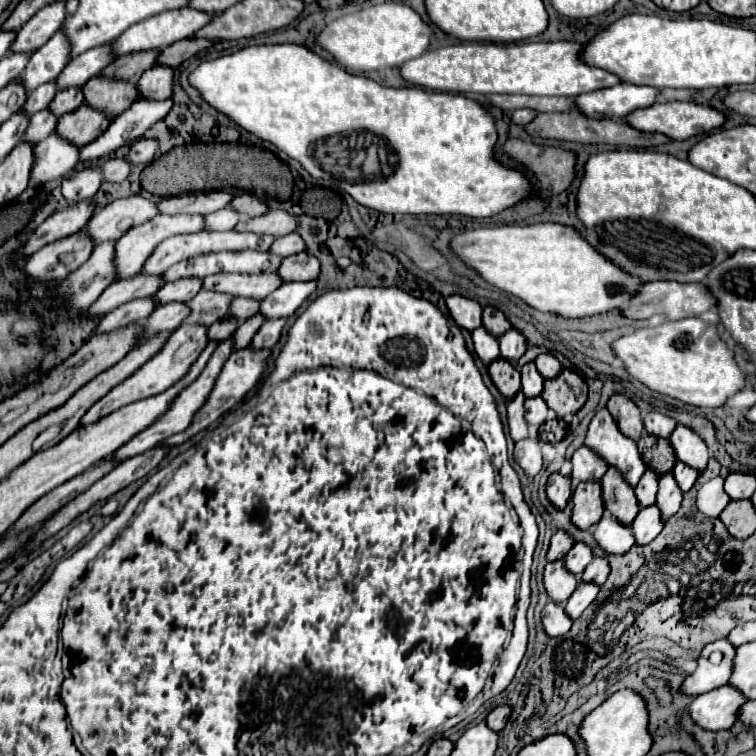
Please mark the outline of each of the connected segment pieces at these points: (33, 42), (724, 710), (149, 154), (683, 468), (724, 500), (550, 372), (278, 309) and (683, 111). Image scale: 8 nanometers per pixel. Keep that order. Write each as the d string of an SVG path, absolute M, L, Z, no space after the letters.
M54 1L42 7L32 19L28 19L20 31L16 33L16 41L12 43L12 51L36 51L40 49L64 23L66 11L64 1Z
M724 685L696 697L690 705L690 717L708 731L730 729L738 721L738 711L746 701L740 689Z
M142 137L130 145L128 157L134 165L148 165L156 157L156 151L158 151L158 139Z
M678 461L678 463L674 465L674 477L676 477L676 481L678 481L678 485L680 485L682 491L688 491L688 489L696 483L698 475L700 475L700 471L692 469L690 465L686 465L686 463L682 463L682 461Z
M714 477L700 487L696 505L704 515L718 517L722 513L722 509L728 505L728 501L730 501L730 497L724 491L724 477Z
M540 353L538 357L536 357L536 367L540 369L540 375L544 377L544 379L552 379L552 377L556 377L558 373L560 373L560 361L552 355L552 353Z
M292 281L278 287L272 295L268 295L262 305L260 313L266 319L290 317L312 293L316 291L316 281Z
M666 101L654 103L648 109L638 109L626 117L632 127L648 133L664 133L670 139L684 141L694 135L708 133L724 125L726 117L710 105Z

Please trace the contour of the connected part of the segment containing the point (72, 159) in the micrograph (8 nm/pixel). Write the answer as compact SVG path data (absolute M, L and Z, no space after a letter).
M56 131L36 147L36 163L32 167L32 185L44 185L56 177L64 177L76 169L80 147L64 139Z

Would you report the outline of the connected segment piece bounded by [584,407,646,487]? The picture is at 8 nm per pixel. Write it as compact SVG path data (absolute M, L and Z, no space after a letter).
M602 407L592 417L584 443L594 451L598 451L600 455L604 455L606 463L620 469L624 479L628 479L628 483L636 487L646 465L636 447L636 441L622 435L622 431L618 429L616 421L612 421L612 415L608 413L606 407Z

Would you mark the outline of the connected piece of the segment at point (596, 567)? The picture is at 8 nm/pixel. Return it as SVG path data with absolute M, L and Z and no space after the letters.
M598 557L598 559L594 559L594 561L592 561L592 563L586 567L586 571L584 571L582 579L584 579L584 581L594 581L594 583L602 585L602 583L606 581L608 573L610 573L608 559L604 559L604 557Z

